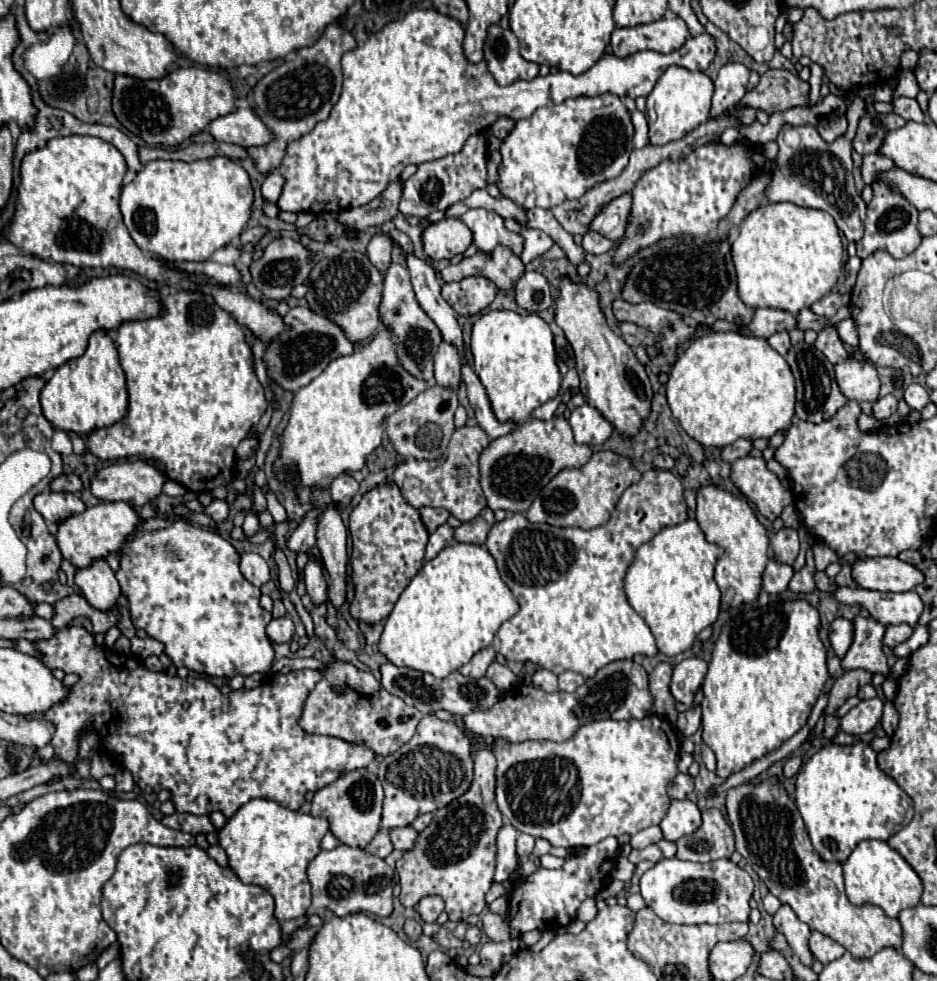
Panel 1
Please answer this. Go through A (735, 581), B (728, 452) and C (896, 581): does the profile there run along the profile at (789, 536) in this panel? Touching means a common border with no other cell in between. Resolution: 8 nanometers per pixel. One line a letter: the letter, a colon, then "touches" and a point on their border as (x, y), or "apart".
A: touches (769, 545)
B: apart
C: apart

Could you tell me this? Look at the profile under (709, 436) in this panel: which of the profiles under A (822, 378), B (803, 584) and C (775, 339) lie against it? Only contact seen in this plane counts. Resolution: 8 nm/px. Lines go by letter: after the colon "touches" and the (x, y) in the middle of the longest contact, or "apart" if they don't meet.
A: touches (794, 383)
B: apart
C: touches (774, 349)

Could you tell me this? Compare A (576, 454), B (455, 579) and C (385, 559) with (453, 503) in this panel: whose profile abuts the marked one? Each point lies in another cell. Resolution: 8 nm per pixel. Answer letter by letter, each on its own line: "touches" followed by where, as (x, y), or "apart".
A: touches (479, 474)
B: apart
C: touches (402, 495)

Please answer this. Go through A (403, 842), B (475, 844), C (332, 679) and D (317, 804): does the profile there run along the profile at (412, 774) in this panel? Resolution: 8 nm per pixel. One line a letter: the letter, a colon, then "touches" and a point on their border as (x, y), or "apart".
A: touches (399, 826)
B: touches (464, 790)
C: touches (404, 743)
D: touches (383, 796)

